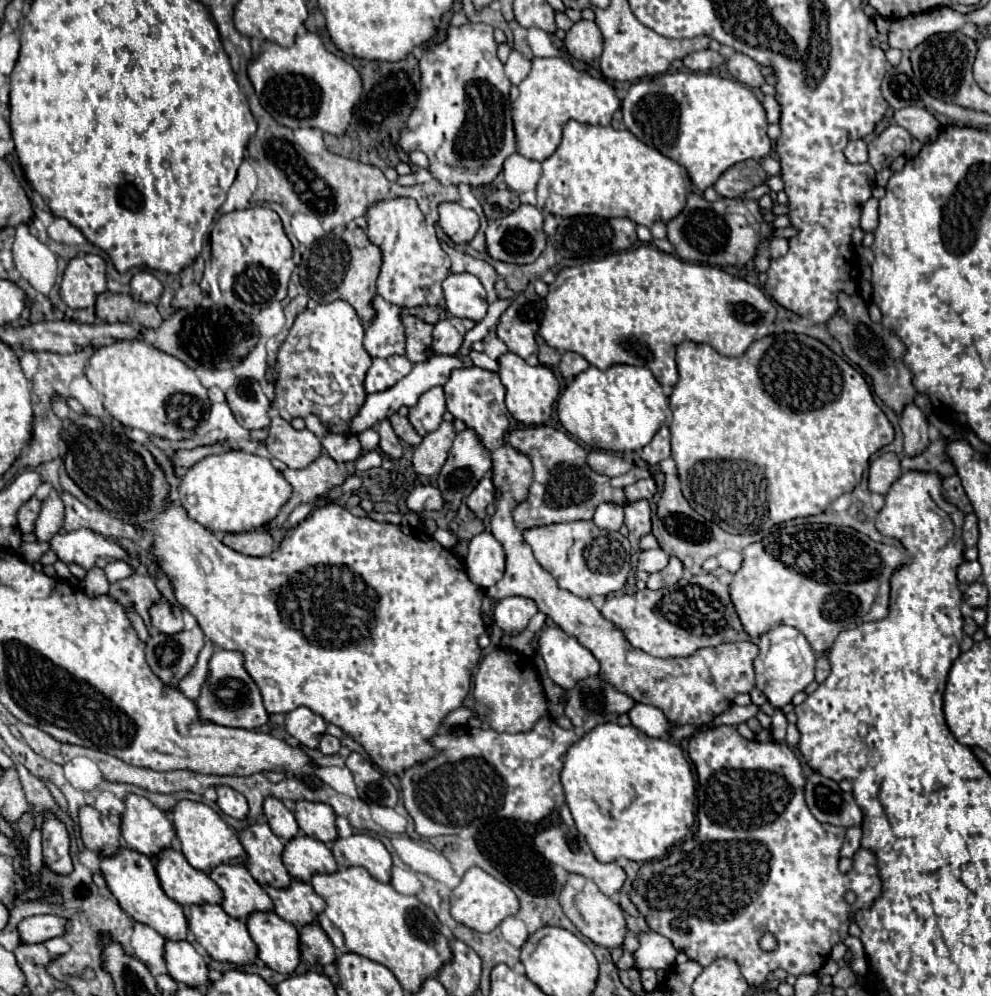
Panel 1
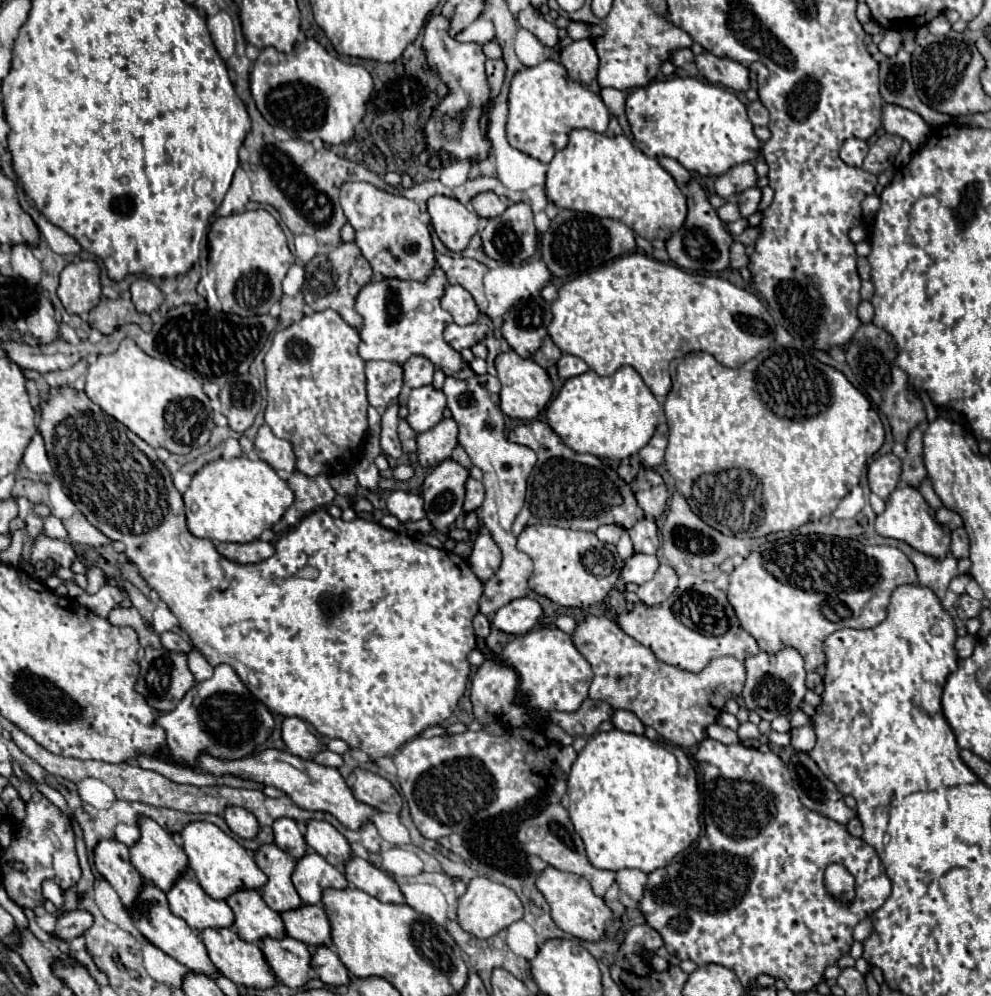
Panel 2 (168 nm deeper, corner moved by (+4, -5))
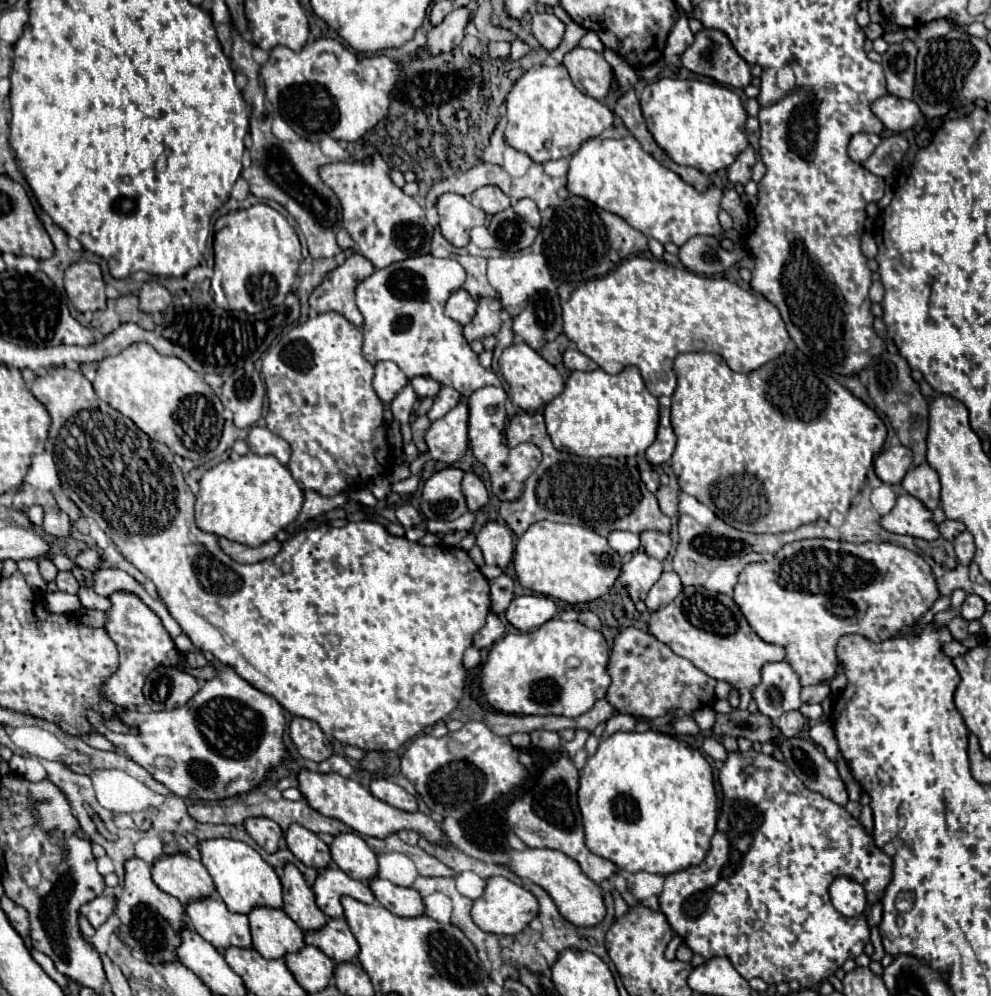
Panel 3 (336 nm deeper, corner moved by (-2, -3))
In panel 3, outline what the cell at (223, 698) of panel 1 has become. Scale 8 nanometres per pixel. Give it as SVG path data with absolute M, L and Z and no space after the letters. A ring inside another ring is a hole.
M217 663L215 669L217 675L205 681L181 707L159 713L119 709L119 717L139 729L137 735L109 731L103 725L103 717L95 711L87 711L87 719L119 751L143 765L159 783L179 797L219 801L247 793L285 757L283 709L273 697L249 685L231 667Z

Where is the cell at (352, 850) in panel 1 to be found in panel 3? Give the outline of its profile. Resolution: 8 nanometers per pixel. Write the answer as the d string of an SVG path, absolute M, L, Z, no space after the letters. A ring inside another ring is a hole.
M369 879L369 889L383 907L391 907L395 915L419 915L423 911L423 899L413 887L397 887L387 879Z

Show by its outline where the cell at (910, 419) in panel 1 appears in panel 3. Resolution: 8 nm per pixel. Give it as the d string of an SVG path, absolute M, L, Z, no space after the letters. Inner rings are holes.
M921 463L913 469L909 469L907 475L903 477L901 487L909 495L917 497L927 509L935 511L935 507L939 507L939 491L941 491L939 475L929 463Z

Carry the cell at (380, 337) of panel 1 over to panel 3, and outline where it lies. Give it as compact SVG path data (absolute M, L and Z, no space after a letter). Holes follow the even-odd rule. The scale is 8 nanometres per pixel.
M433 255L411 257L399 263L393 263L385 269L377 269L371 277L363 279L357 287L357 307L365 317L363 323L363 355L375 365L379 361L395 361L403 373L411 379L415 375L431 375L441 385L457 389L461 395L485 385L501 385L497 375L489 369L483 369L477 355L471 351L469 343L463 339L463 327L445 315L445 301L455 293L465 279L463 267L455 259L437 259Z

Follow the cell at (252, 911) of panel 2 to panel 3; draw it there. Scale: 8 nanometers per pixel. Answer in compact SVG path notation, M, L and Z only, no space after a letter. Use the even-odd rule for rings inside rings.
M257 905L249 911L253 947L267 959L281 959L289 951L299 951L303 943L301 929L281 911Z

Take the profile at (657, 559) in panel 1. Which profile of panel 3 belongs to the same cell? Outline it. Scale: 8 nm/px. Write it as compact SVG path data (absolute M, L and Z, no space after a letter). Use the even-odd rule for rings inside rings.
M643 551L633 553L633 557L623 565L619 581L627 585L627 591L633 601L645 599L647 591L657 583L663 573L663 563Z

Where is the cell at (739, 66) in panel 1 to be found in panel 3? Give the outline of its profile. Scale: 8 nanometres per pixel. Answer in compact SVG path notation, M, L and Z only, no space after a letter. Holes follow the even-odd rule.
M703 29L695 43L681 55L681 63L699 75L711 77L727 87L747 87L751 83L749 65L735 53L723 31Z

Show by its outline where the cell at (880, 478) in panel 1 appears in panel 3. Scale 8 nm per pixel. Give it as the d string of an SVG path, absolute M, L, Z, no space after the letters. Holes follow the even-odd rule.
M903 445L889 447L875 459L875 473L883 483L899 485L911 467L911 461L913 461L913 455L909 447L903 447Z

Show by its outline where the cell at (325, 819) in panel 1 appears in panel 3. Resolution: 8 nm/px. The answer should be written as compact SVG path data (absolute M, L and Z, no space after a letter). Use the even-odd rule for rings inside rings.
M337 833L329 845L331 859L341 871L347 871L351 879L371 879L377 875L377 855L355 833Z

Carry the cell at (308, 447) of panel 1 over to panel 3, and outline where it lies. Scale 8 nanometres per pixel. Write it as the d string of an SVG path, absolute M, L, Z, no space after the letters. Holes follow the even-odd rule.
M253 427L247 437L247 445L255 455L273 455L281 465L289 463L291 447L285 439L271 433L267 427Z

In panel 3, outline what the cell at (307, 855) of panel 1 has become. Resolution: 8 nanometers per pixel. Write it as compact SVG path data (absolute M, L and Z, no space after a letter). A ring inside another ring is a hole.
M333 865L319 871L313 883L313 895L315 895L317 907L327 917L343 917L343 907L339 901L343 895L349 895L363 903L373 903L373 895L367 883L351 879L349 875L345 875L341 869Z

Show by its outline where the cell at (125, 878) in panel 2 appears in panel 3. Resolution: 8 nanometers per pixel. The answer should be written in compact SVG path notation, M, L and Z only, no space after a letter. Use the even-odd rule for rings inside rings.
M131 857L125 861L125 883L123 883L123 895L117 903L117 915L121 919L121 939L133 949L133 953L145 961L173 961L177 959L175 947L179 945L179 929L183 923L183 907L181 903L163 893L151 879L149 865L139 859Z

